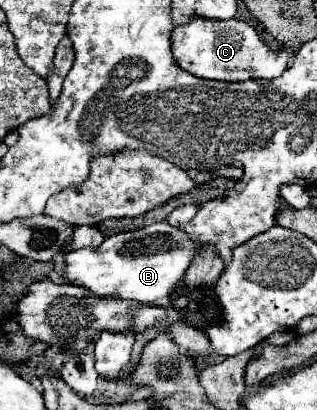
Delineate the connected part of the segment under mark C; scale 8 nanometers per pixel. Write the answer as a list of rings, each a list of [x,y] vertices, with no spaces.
[[[188,18],[188,22],[174,26],[172,56],[176,64],[192,76],[224,82],[246,82],[254,78],[274,80],[288,68],[292,58],[284,48],[280,52],[272,52],[248,22],[236,18],[220,22],[212,22],[210,18]]]

